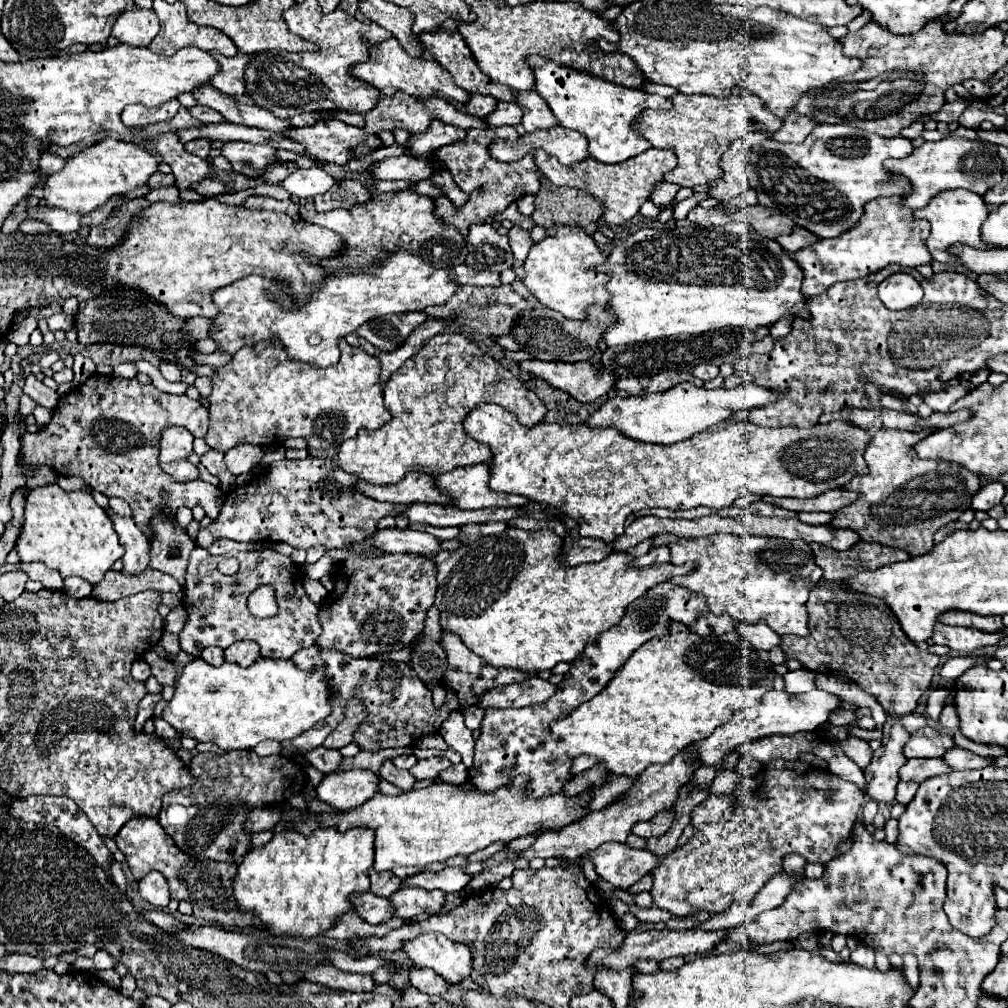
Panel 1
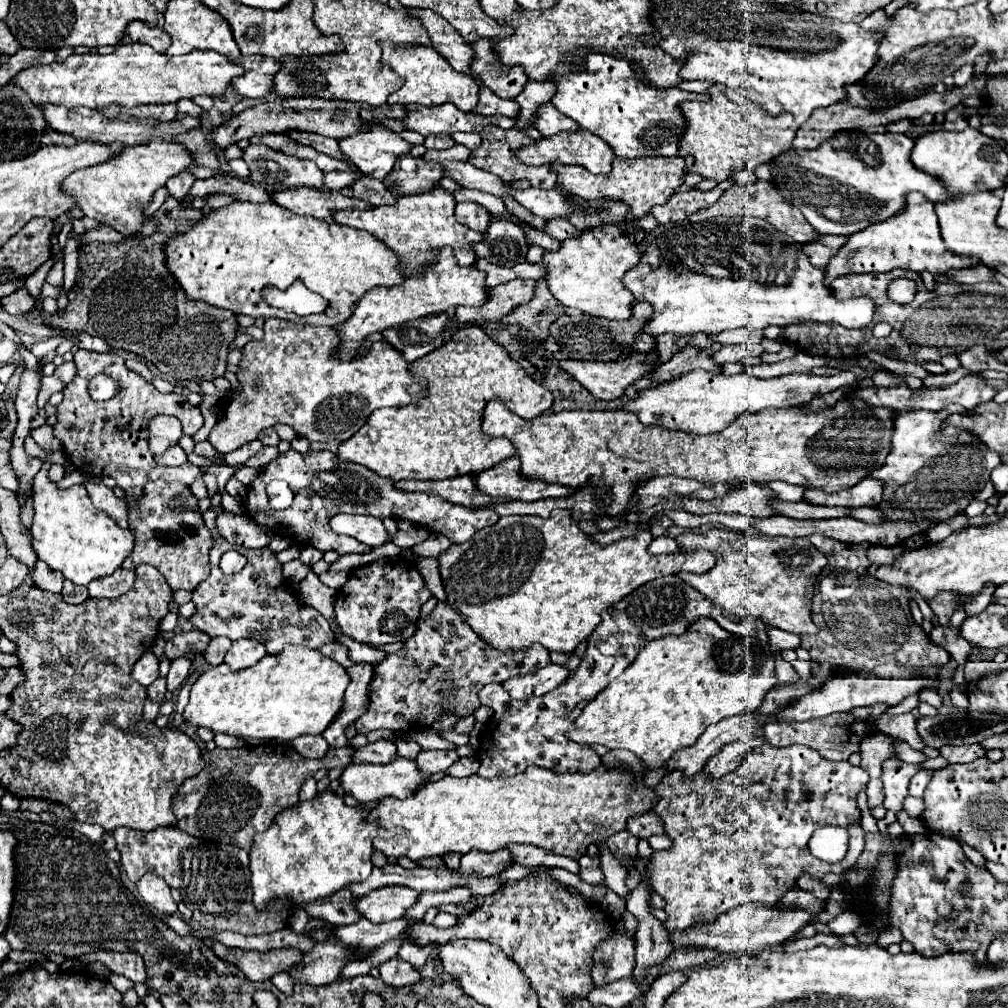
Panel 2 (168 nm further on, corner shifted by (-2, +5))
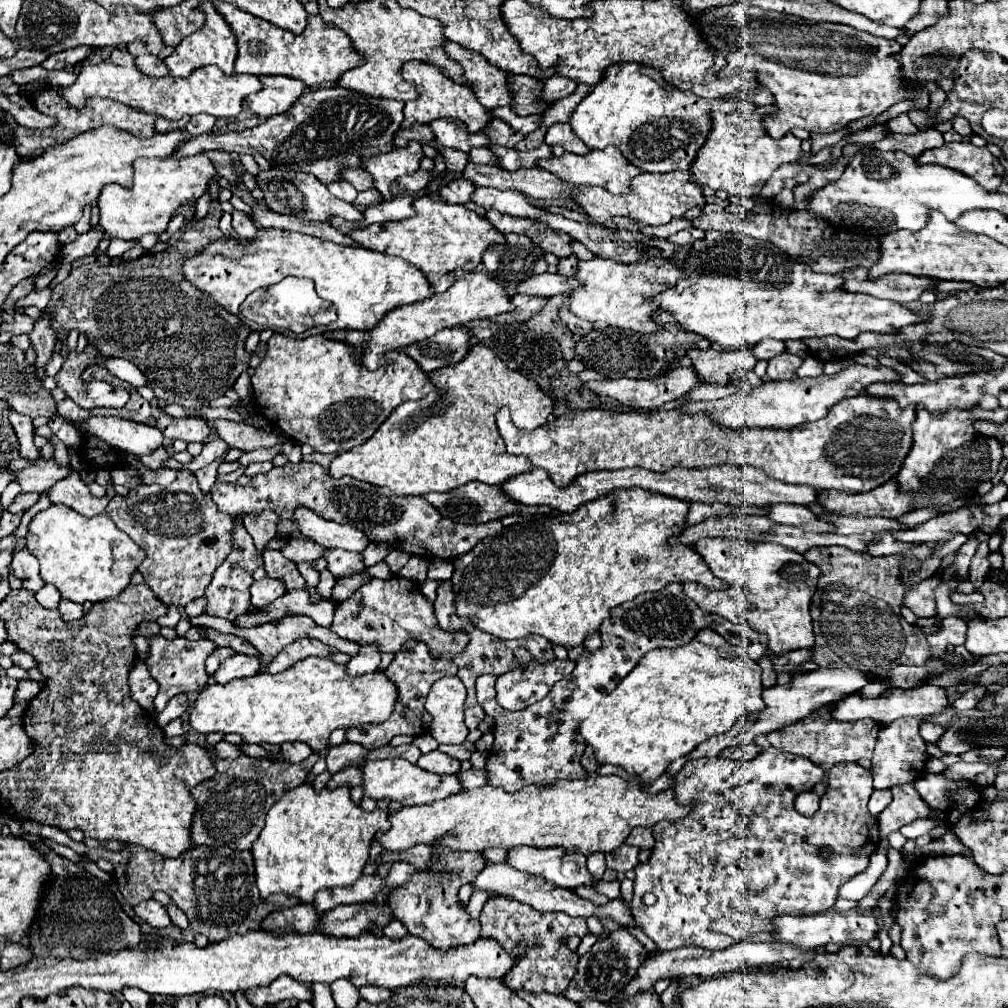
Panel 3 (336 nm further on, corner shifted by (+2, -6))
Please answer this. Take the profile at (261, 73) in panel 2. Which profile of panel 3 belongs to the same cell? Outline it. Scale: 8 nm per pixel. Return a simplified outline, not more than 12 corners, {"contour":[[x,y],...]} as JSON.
{"contour":[[260,76],[246,98],[260,118],[284,114],[306,88],[284,76]]}

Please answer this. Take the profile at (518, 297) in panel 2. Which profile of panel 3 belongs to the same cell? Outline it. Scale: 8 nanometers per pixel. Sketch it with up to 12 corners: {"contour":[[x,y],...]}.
{"contour":[[516,294],[510,316],[514,322],[526,322],[542,310],[546,298]]}

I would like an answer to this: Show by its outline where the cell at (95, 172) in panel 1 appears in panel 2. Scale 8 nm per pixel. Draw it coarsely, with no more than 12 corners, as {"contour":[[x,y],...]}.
{"contour":[[178,141],[72,173],[86,217],[136,235],[156,189],[194,165]]}

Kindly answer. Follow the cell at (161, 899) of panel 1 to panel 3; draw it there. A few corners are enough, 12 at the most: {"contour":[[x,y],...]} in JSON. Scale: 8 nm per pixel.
{"contour":[[154,898],[136,904],[134,912],[154,928],[170,926],[166,908]]}

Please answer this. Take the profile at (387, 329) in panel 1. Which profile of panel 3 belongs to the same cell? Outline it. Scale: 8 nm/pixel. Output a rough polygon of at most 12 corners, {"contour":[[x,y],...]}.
{"contour":[[466,326],[440,330],[400,352],[426,374],[460,362],[468,352]]}

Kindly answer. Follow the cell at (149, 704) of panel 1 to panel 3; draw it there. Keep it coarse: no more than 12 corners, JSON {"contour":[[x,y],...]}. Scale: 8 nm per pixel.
{"contour":[[160,634],[146,658],[160,684],[156,712],[180,692],[208,684],[214,642]]}

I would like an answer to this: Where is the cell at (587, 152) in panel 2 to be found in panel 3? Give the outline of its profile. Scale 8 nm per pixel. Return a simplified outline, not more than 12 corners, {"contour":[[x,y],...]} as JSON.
{"contour":[[616,146],[564,152],[536,166],[574,184],[626,194],[640,174]]}

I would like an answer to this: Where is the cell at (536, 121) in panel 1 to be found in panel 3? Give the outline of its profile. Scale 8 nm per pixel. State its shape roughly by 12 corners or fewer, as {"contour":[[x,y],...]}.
{"contour":[[568,124],[548,128],[544,144],[560,144],[566,152],[588,154]]}

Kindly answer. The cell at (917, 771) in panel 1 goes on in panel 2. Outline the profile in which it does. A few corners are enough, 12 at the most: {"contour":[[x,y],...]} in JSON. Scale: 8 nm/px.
{"contour":[[980,743],[946,745],[940,755],[950,763],[968,763],[984,757]]}

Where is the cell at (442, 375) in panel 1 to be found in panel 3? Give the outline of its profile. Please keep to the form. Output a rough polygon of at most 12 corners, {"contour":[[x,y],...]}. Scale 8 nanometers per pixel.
{"contour":[[490,348],[434,370],[332,478],[398,496],[502,484],[494,414],[548,422],[554,402]]}

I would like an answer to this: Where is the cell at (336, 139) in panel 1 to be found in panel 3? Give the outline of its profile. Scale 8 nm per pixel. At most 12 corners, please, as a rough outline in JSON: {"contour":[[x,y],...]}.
{"contour":[[410,142],[364,158],[374,188],[390,198],[390,182],[418,170],[422,146]]}

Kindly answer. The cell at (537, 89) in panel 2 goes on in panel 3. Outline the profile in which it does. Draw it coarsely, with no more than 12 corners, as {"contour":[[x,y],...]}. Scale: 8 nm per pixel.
{"contour":[[552,76],[544,82],[538,102],[548,106],[570,96],[576,82]]}

